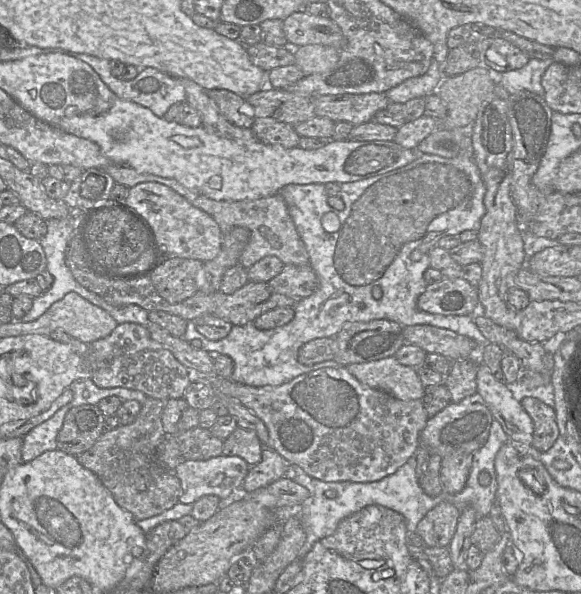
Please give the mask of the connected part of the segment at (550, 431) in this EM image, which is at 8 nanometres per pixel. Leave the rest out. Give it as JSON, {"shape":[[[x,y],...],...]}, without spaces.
{"shape":[[[520,396],[520,403],[534,424],[531,446],[539,452],[548,451],[559,437],[554,408],[536,397]]]}

